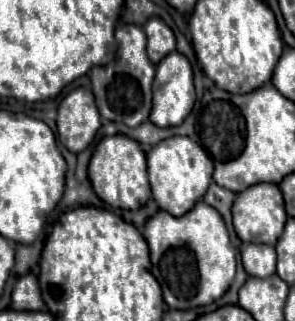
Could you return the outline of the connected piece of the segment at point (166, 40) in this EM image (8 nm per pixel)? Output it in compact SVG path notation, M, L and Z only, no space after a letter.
M153 16L145 22L143 30L147 34L147 54L153 64L157 64L171 50L175 50L175 34L161 18Z

